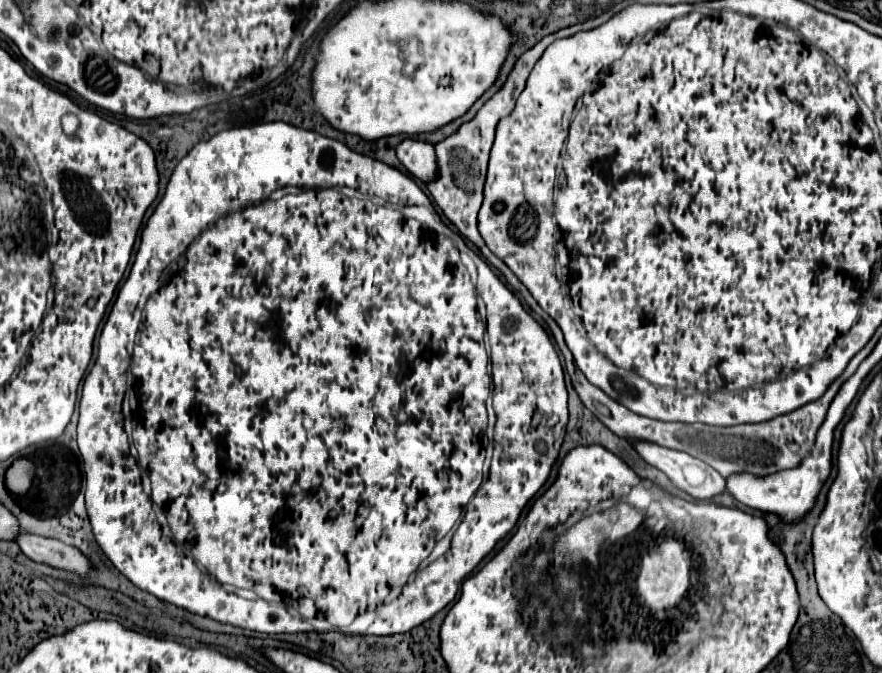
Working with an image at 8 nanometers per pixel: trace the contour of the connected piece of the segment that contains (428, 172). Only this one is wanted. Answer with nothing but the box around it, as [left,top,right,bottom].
[397,139,437,181]

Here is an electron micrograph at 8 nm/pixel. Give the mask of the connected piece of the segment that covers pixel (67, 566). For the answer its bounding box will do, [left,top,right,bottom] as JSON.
[15,533,91,575]

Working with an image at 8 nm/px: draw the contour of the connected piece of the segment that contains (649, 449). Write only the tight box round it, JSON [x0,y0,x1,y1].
[631,441,725,499]

